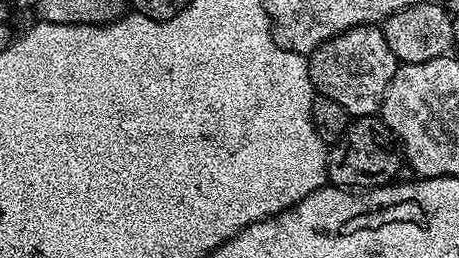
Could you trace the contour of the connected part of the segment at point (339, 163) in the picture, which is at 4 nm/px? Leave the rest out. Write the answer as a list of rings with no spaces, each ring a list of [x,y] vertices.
[[[380,116],[353,118],[345,135],[338,142],[332,143],[328,147],[328,152],[328,181],[342,188],[384,186],[398,177],[397,169],[403,166],[403,155],[398,143]]]

